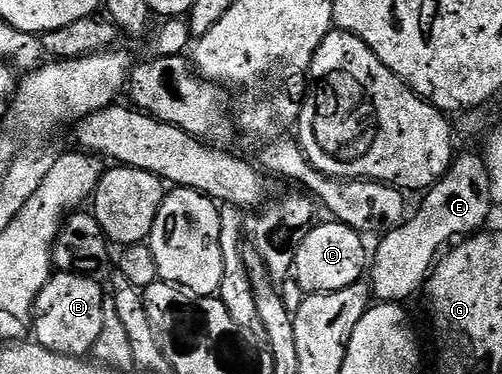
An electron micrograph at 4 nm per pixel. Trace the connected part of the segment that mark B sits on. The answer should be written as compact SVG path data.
M53 273L42 292L38 292L36 307L30 315L30 327L39 346L71 358L91 355L102 332L102 304L106 297L105 287L103 290L96 282L99 281L87 274Z

